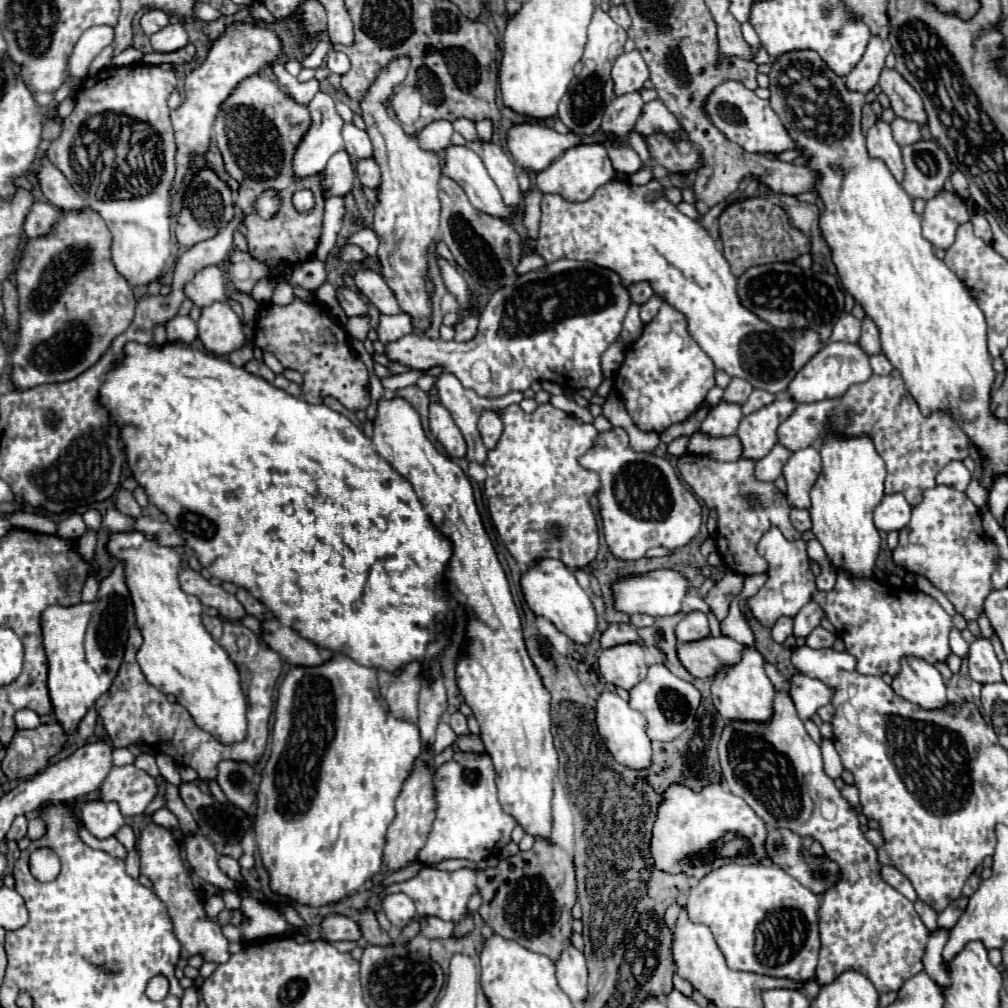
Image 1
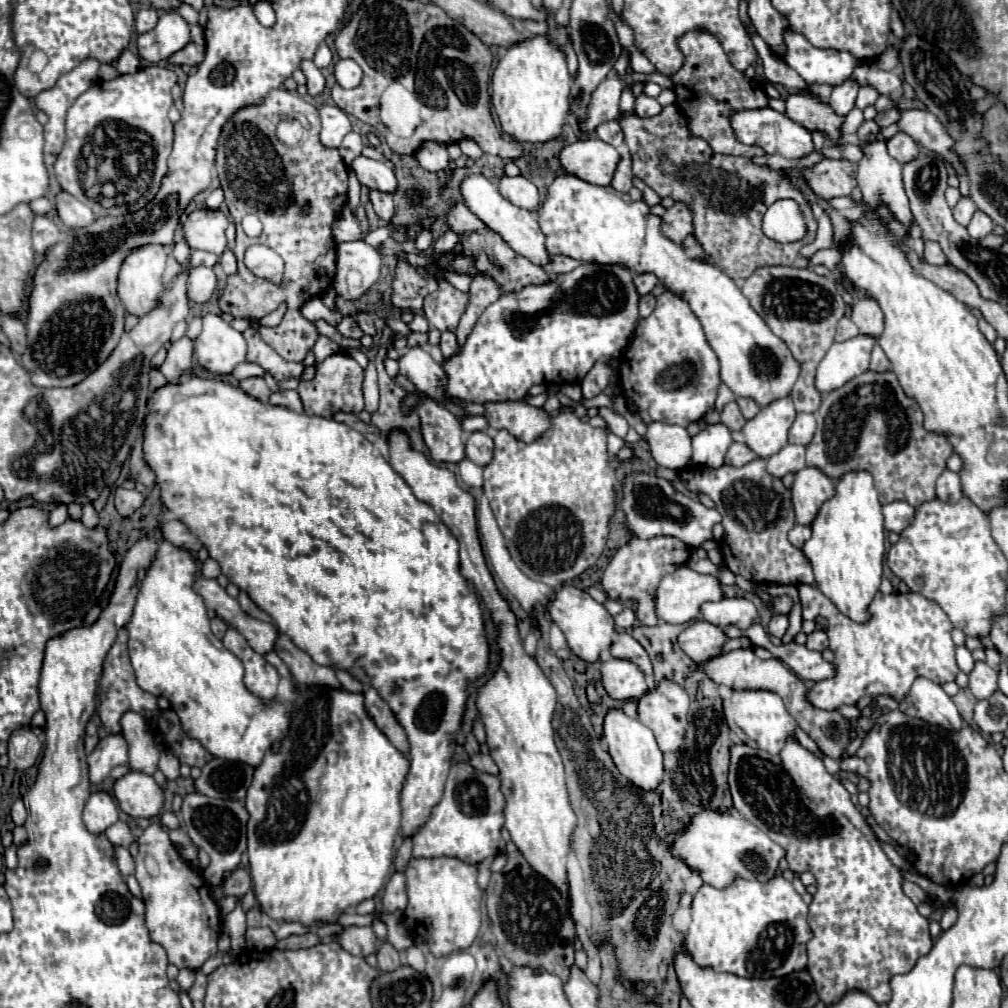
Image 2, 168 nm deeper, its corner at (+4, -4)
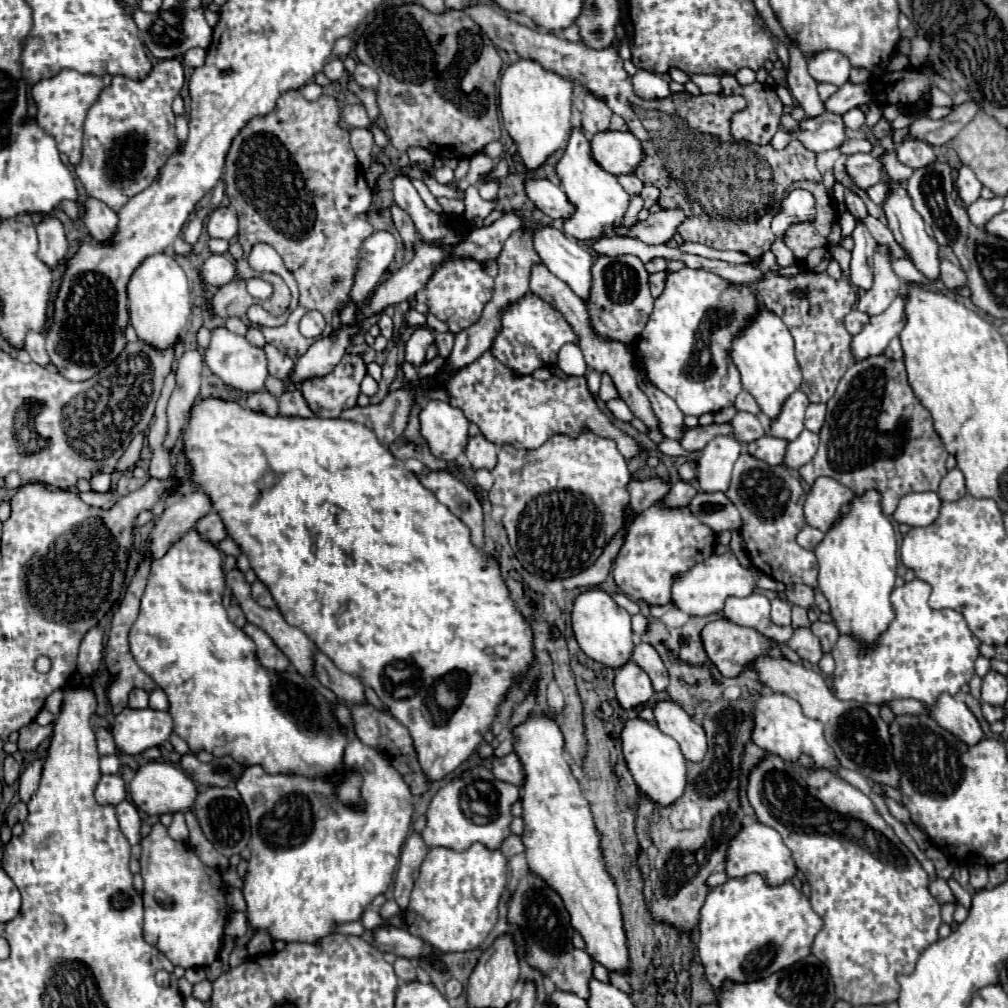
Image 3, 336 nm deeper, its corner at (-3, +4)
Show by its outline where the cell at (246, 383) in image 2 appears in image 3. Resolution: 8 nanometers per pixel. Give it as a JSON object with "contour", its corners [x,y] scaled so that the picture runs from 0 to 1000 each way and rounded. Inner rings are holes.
{"contour":[[[264,388],[246,392],[244,404],[250,406],[250,408],[258,408],[258,410],[262,410],[262,412],[268,412],[268,414],[274,414],[274,412],[276,412],[276,398],[274,398],[272,392],[268,392],[268,390],[264,390]]]}

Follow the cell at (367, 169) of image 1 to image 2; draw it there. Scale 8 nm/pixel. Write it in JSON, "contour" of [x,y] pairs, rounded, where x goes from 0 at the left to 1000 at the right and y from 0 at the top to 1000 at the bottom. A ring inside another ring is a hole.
{"contour":[[[366,188],[366,199],[370,201],[370,207],[372,207],[372,211],[374,211],[378,217],[386,219],[386,217],[390,215],[392,205],[390,205],[390,193],[388,193],[388,191],[374,189],[374,188]]]}

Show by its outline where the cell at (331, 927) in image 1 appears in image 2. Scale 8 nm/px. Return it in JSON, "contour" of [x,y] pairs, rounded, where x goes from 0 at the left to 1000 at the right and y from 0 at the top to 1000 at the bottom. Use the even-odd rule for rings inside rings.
{"contour":[[[342,920],[334,928],[334,936],[350,947],[366,947],[374,941],[374,930],[368,920]]]}

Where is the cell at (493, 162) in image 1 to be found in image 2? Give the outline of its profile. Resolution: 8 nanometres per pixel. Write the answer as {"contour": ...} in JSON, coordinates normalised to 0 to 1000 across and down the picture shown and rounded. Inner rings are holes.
{"contour":[[[497,174],[493,188],[503,199],[507,199],[513,205],[519,205],[519,207],[525,207],[525,209],[531,209],[535,205],[533,186],[527,180],[523,180],[521,176]]]}

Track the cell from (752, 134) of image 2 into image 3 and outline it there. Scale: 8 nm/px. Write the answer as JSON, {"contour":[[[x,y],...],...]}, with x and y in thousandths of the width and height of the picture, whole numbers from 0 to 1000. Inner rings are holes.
{"contour":[[[821,110],[813,116],[798,118],[798,120],[788,120],[780,112],[780,114],[776,114],[776,126],[788,130],[790,136],[796,140],[796,144],[808,152],[831,148],[841,138],[835,116],[821,112]]]}

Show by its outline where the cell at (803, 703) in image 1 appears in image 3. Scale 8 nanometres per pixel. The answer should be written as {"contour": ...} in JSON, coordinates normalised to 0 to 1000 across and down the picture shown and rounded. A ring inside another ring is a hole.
{"contour":[[[913,574],[897,578],[885,586],[889,614],[871,634],[865,648],[853,652],[851,636],[833,630],[825,652],[829,666],[825,670],[825,686],[837,695],[879,699],[885,693],[911,693],[917,699],[927,699],[935,688],[948,689],[966,670],[966,656],[972,650],[972,634],[960,624],[956,612],[944,604],[929,606],[921,600],[925,582]]]}

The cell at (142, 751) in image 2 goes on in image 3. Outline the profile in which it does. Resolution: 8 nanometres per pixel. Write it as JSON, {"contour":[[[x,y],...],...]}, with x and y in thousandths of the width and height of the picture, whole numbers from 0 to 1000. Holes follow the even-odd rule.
{"contour":[[[131,684],[127,701],[131,701],[131,703],[145,703],[147,701],[147,689],[149,688],[143,686],[143,684]]]}

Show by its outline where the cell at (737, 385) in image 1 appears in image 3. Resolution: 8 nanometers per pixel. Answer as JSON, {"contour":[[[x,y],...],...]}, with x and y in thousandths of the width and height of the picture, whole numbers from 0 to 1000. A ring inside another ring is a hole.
{"contour":[[[732,408],[728,412],[728,416],[724,418],[726,422],[726,432],[730,438],[734,439],[746,439],[754,434],[760,432],[760,426],[758,426],[758,420],[754,418],[754,414],[746,412],[746,410],[738,410],[738,408]]]}

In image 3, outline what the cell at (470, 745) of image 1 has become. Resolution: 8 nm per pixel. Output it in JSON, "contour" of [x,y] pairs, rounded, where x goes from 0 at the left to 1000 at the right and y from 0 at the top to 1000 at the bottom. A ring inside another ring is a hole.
{"contour":[[[506,747],[506,749],[496,751],[496,753],[490,751],[488,753],[488,765],[500,777],[506,777],[512,781],[520,779],[520,763],[518,763],[518,757],[516,757],[512,747]]]}

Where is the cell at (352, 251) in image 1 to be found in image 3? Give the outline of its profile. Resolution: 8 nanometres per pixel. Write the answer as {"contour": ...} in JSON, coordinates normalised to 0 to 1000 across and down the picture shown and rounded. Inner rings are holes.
{"contour":[[[373,229],[367,233],[357,247],[357,263],[349,285],[349,299],[357,309],[373,287],[379,271],[385,267],[393,251],[393,237],[385,229]]]}

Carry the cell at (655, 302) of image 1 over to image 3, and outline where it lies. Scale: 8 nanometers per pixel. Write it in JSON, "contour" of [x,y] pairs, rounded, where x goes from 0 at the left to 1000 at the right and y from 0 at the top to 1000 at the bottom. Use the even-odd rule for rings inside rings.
{"contour":[[[661,269],[645,273],[645,289],[649,295],[653,295],[659,289],[659,279],[661,279]]]}

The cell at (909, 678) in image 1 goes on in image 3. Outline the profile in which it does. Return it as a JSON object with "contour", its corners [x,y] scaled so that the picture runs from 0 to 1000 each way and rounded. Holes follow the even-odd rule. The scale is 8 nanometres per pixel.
{"contour":[[[933,689],[929,699],[923,701],[923,709],[935,723],[942,725],[950,735],[958,739],[968,739],[976,731],[972,717],[952,691]]]}

